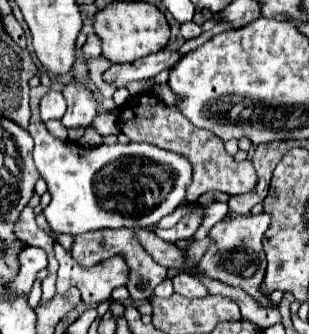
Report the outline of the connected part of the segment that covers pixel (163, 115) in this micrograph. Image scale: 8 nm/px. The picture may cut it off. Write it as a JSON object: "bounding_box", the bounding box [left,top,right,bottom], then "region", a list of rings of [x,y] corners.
{"bounding_box":[118,91,256,203],"region":[[[146,91],[146,93],[140,93],[136,97],[132,97],[126,105],[122,105],[122,117],[118,119],[118,127],[120,131],[130,139],[130,141],[138,141],[138,143],[152,143],[152,145],[158,145],[162,149],[168,149],[168,151],[174,151],[174,153],[182,153],[190,159],[192,165],[196,165],[194,169],[194,177],[192,177],[192,185],[186,193],[186,203],[196,203],[196,199],[208,191],[224,191],[228,195],[238,195],[238,193],[248,193],[254,189],[254,183],[256,183],[256,175],[254,175],[254,165],[246,159],[246,161],[236,161],[230,153],[226,153],[224,149],[224,141],[214,137],[212,131],[206,131],[206,129],[198,129],[194,127],[192,123],[188,123],[188,119],[176,109],[176,105],[166,105],[156,93],[152,91]]]}

